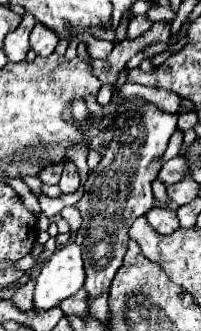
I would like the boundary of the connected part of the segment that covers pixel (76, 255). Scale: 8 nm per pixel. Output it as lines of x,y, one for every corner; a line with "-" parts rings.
70,242
56,250
50,260
40,268
34,288
34,308
48,310
58,306
64,298
76,294
84,284
82,250
78,244

